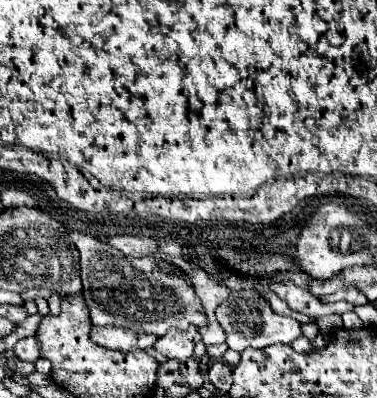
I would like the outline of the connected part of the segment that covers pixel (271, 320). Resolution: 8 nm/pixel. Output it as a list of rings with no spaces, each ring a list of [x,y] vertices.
[[[233,290],[231,296],[223,304],[217,306],[215,314],[227,334],[227,346],[237,352],[241,352],[247,346],[265,348],[271,344],[291,344],[293,340],[303,336],[301,324],[291,316],[283,316],[283,314],[273,312],[271,304],[259,292],[249,292],[243,298],[237,290]]]

